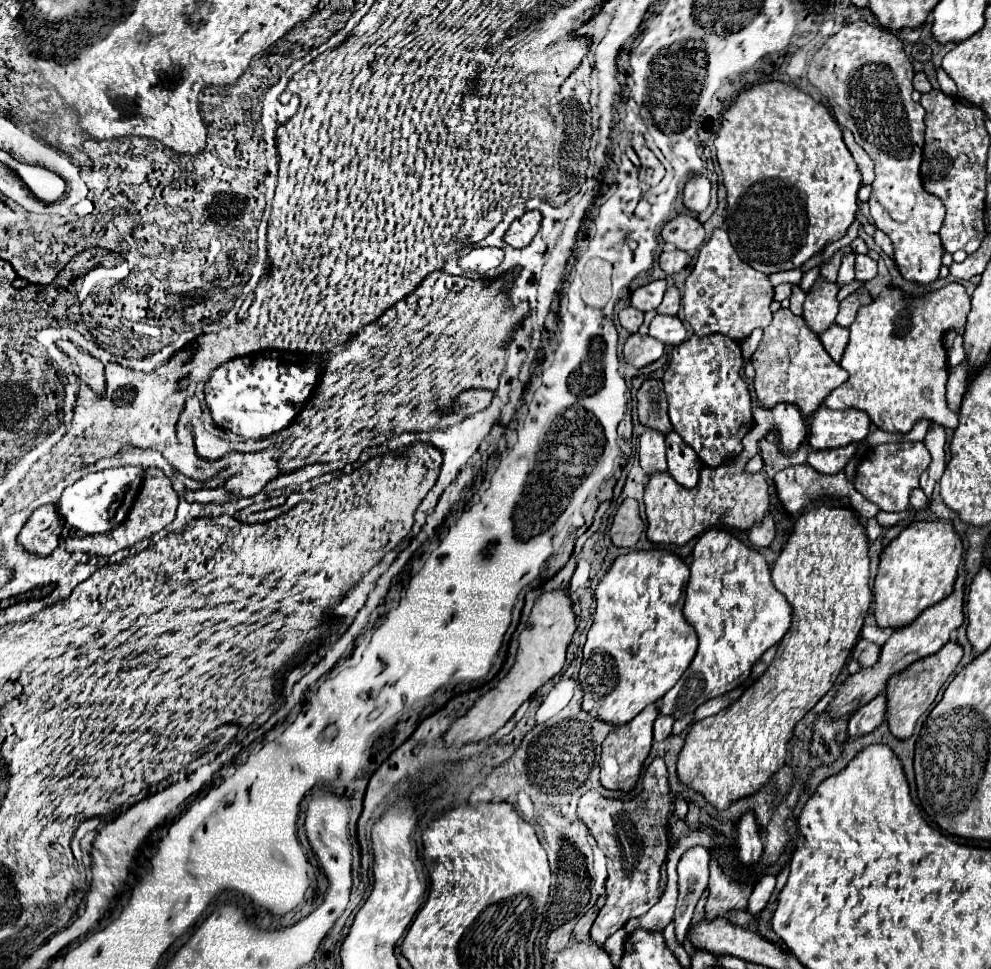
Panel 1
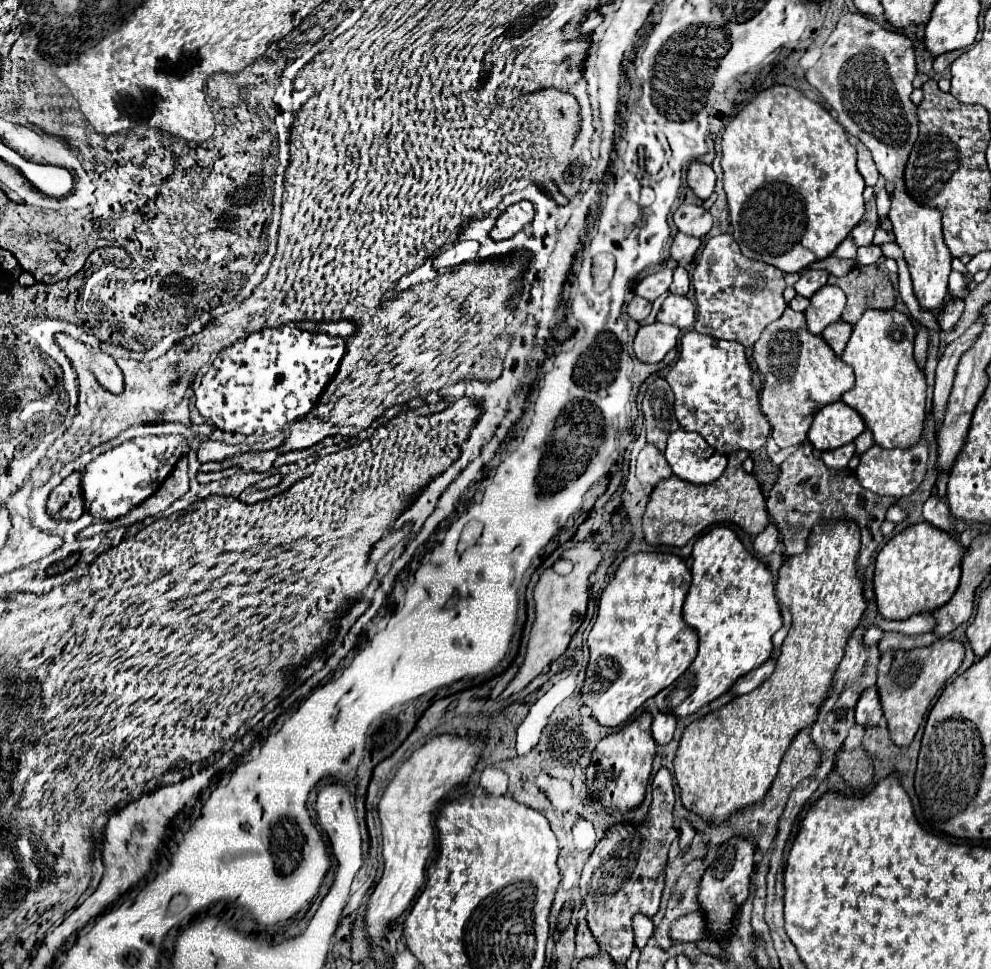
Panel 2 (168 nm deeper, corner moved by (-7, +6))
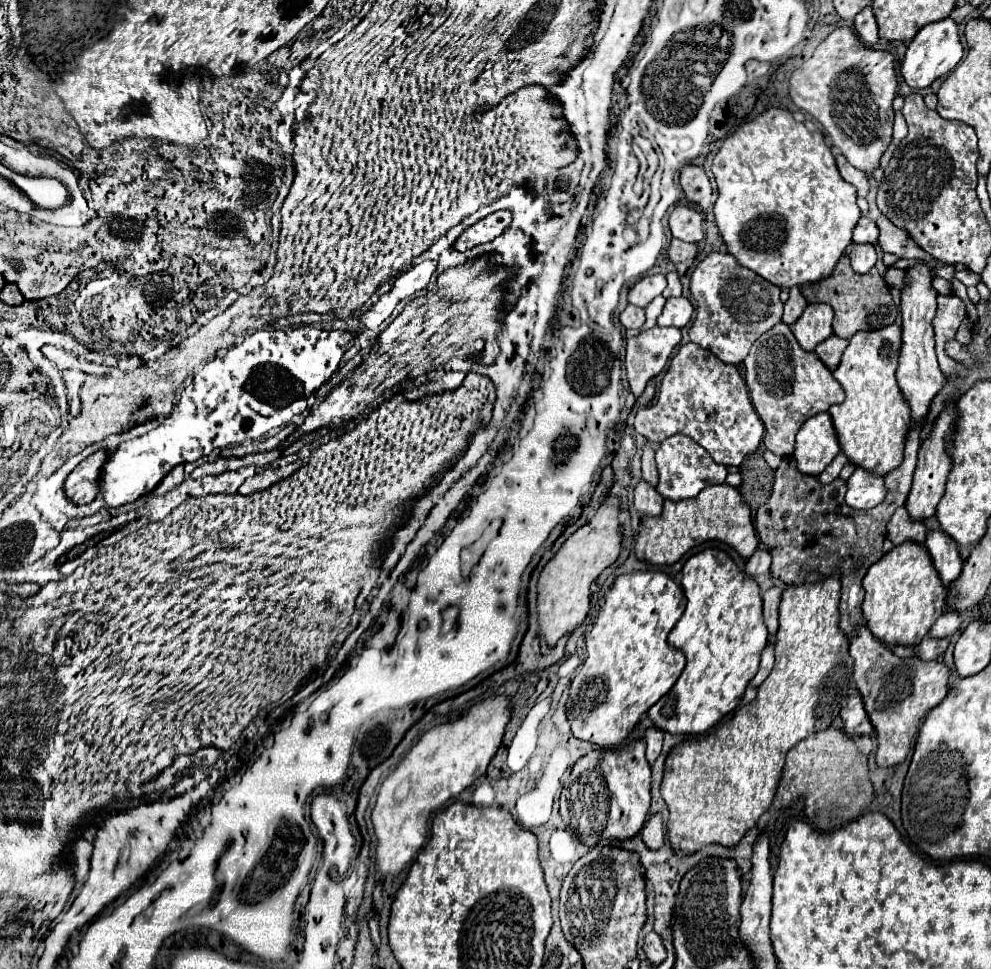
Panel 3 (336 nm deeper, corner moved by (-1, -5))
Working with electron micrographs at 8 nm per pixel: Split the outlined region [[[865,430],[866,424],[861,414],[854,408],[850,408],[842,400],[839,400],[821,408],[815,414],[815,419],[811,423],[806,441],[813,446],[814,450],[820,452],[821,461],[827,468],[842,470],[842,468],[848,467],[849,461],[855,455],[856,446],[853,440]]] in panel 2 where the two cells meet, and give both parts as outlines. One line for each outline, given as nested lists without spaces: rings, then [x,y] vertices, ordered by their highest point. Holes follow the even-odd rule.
[[[839,400],[815,414],[806,441],[814,450],[823,453],[850,444],[865,430],[866,424],[861,414]]]
[[[851,442],[845,446],[820,453],[820,458],[827,468],[842,470],[842,468],[848,467],[849,461],[855,455],[855,449],[855,444]]]

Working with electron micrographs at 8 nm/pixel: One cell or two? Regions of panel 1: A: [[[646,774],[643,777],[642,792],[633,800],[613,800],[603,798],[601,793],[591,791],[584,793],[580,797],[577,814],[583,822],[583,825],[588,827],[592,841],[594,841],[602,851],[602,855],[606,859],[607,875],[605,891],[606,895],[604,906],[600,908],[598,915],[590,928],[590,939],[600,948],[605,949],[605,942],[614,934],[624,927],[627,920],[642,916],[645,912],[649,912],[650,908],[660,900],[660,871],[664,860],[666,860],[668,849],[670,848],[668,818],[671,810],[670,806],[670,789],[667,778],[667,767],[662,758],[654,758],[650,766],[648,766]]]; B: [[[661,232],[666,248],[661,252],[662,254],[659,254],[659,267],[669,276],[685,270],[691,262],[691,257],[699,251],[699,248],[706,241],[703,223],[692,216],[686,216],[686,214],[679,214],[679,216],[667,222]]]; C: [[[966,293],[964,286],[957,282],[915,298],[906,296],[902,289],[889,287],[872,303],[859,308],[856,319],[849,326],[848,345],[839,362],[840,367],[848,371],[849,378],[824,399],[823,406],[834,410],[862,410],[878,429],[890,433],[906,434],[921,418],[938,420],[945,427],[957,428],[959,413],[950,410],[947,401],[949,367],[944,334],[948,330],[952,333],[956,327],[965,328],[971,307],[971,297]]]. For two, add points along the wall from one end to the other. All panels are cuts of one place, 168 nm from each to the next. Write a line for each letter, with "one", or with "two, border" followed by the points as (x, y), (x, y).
A: one
B: two, border (666, 247), (677, 247), (685, 250), (691, 256)
C: one

